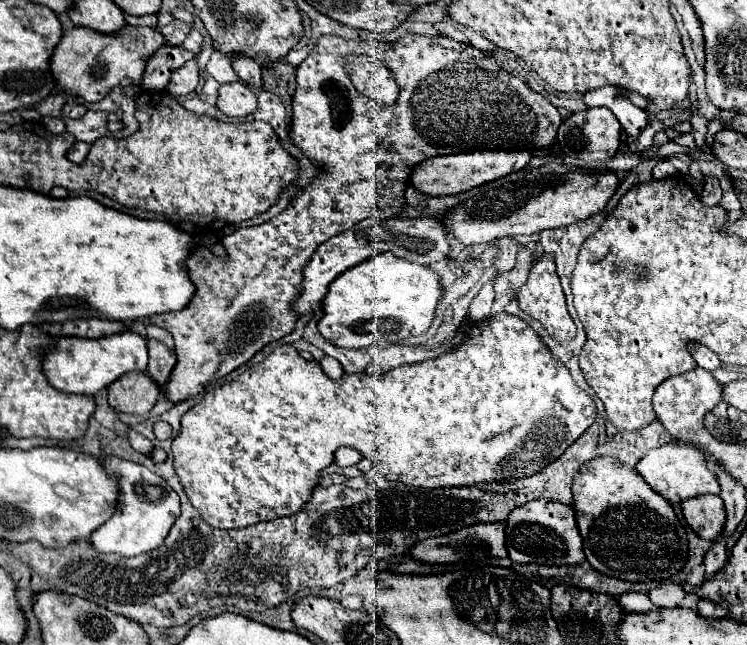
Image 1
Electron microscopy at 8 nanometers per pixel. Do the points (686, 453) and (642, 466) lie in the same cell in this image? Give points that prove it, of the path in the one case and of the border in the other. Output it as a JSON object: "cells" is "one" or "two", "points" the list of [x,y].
{"cells":"one","points":[[664,456]]}

